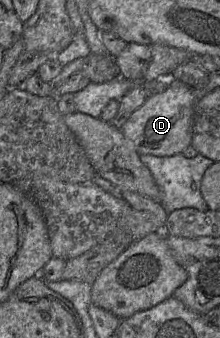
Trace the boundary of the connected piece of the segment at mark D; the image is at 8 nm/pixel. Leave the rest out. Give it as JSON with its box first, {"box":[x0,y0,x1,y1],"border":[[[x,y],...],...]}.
{"box":[120,79,199,155],"border":[[[174,79],[164,90],[150,95],[120,129],[139,155],[181,154],[192,142],[195,106],[199,97],[187,84]]]}

